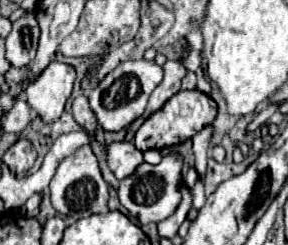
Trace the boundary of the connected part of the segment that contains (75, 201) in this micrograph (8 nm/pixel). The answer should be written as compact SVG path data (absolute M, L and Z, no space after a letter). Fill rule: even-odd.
M91 145L79 147L73 155L65 157L61 161L61 165L57 167L57 171L49 183L49 189L51 189L51 203L53 203L55 211L59 211L61 215L71 215L73 219L83 219L85 215L109 211L109 207L107 207L109 183L105 183L101 177L99 161L97 161Z

